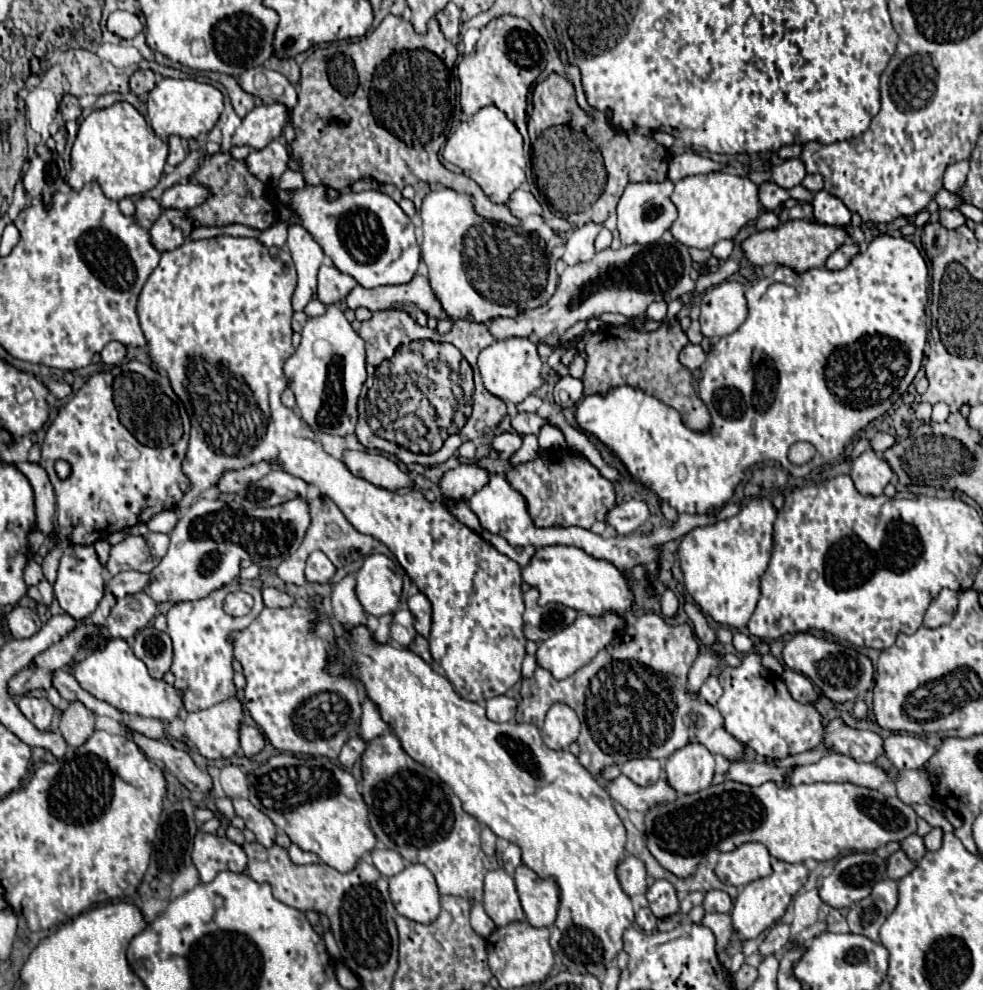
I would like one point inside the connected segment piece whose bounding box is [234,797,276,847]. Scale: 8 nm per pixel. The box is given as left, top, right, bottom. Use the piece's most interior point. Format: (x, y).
(261, 825)

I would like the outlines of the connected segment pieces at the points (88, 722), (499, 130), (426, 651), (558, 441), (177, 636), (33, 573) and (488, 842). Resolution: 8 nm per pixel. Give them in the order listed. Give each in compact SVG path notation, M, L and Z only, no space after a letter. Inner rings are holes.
M80 701L66 705L60 717L60 733L68 745L80 747L94 733L94 713L84 707Z
M494 105L482 107L454 131L454 135L446 143L444 159L460 167L464 175L474 179L492 203L506 203L508 197L526 182L528 161L523 137L516 125Z
M418 635L418 637L416 637L416 639L414 639L414 641L410 643L410 645L408 645L408 649L410 649L412 653L420 655L420 657L422 657L422 659L424 659L426 663L430 663L430 665L434 663L434 661L432 661L432 655L430 655L430 647L428 647L428 639L424 639L424 637L420 637L420 635Z
M546 423L542 427L542 431L538 433L538 441L540 441L540 447L550 451L550 449L560 449L560 447L566 447L566 439L564 439L564 433L552 425L552 423Z
M230 583L224 585L204 599L198 601L182 601L174 605L166 617L168 617L168 635L172 637L174 643L174 663L172 663L172 673L176 677L174 685L178 689L188 689L184 697L184 707L186 711L198 711L198 709L208 709L228 697L234 697L238 693L234 685L234 647L230 643L230 635L234 631L244 631L254 617L264 609L262 593L258 587L248 585L248 583ZM232 591L248 591L254 597L254 607L248 615L244 617L232 617L224 613L222 601L228 593Z
M30 559L28 565L26 565L26 569L24 569L24 581L26 581L26 585L30 587L30 585L36 585L40 579L44 579L42 567L40 567L34 559Z
M482 827L482 849L486 855L494 857L496 855L496 835L488 829L488 827Z

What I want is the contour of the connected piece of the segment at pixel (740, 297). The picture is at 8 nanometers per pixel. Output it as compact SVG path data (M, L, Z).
M724 281L704 291L700 303L700 327L704 337L720 339L736 331L748 313L744 287L734 281Z

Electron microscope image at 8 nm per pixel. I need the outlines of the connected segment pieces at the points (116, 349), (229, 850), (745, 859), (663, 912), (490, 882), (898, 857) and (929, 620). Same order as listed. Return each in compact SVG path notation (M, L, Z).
M110 341L104 349L102 349L102 361L106 363L106 365L118 365L118 363L122 363L124 361L124 357L126 357L126 347L122 345L122 343L118 343L118 341Z
M198 831L194 837L192 861L202 883L210 883L220 871L246 873L248 867L248 857L240 845L232 843L228 837L204 831Z
M744 843L730 853L720 853L716 875L736 887L748 885L772 873L772 857L762 843Z
M660 879L656 881L648 893L646 893L646 899L650 903L650 909L656 917L670 917L674 913L680 911L680 901L676 897L676 889L670 881L666 879Z
M504 869L488 871L484 879L484 909L498 927L514 921L526 921L514 879Z
M902 849L888 857L888 877L892 877L892 879L906 877L908 873L912 873L914 867L916 867L916 863L910 861Z
M942 589L938 599L932 601L932 605L926 609L924 627L936 629L936 627L946 625L948 621L952 621L956 609L958 609L958 593L950 589Z

